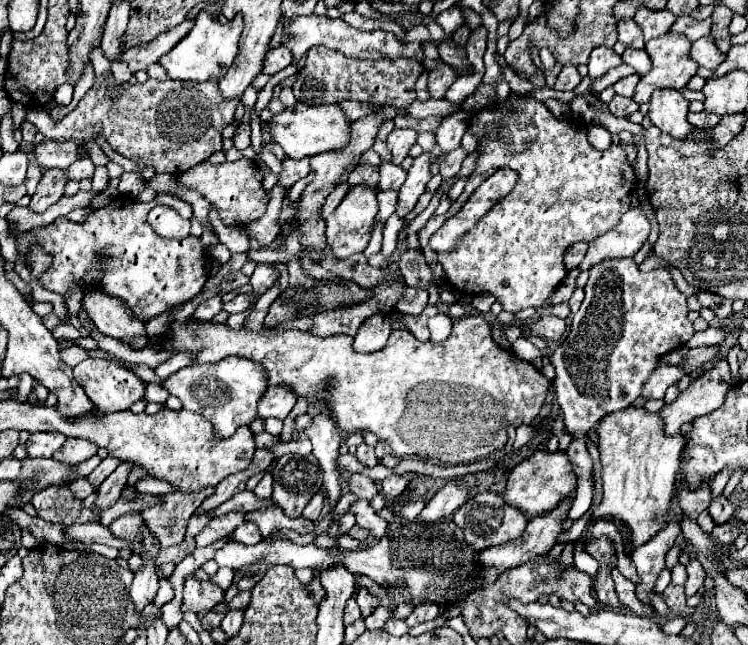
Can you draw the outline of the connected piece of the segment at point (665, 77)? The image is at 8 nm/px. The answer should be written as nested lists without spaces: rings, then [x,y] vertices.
[[[674,32],[658,36],[646,44],[646,52],[652,58],[652,70],[640,78],[636,86],[634,100],[638,104],[648,102],[658,88],[682,90],[688,84],[688,80],[698,72],[698,64],[688,58],[690,46],[692,42],[688,42],[686,36]]]

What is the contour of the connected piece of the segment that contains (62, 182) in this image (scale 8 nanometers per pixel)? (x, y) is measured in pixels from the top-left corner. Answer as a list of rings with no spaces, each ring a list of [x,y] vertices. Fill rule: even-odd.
[[[58,168],[46,170],[42,174],[42,180],[38,182],[38,188],[36,188],[34,196],[32,196],[30,208],[34,212],[44,212],[48,206],[56,204],[64,196],[66,182],[68,182],[66,170],[58,170]]]

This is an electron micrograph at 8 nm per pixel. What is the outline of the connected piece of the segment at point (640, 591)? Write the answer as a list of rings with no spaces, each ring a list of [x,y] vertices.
[[[682,514],[670,516],[666,526],[654,538],[650,538],[646,544],[638,546],[630,556],[632,562],[636,564],[638,576],[640,576],[636,594],[644,604],[648,604],[648,596],[650,596],[650,592],[654,592],[654,582],[656,582],[658,574],[664,570],[666,552],[676,544],[678,536],[682,534],[680,520],[682,520]]]

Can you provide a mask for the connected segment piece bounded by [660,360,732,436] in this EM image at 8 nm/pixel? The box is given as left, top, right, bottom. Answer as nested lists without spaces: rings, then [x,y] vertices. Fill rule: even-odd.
[[[726,360],[716,362],[712,370],[692,380],[688,390],[684,390],[672,404],[666,404],[660,412],[666,434],[676,436],[684,422],[692,422],[706,412],[712,412],[724,404],[726,392],[732,388],[730,366]]]

